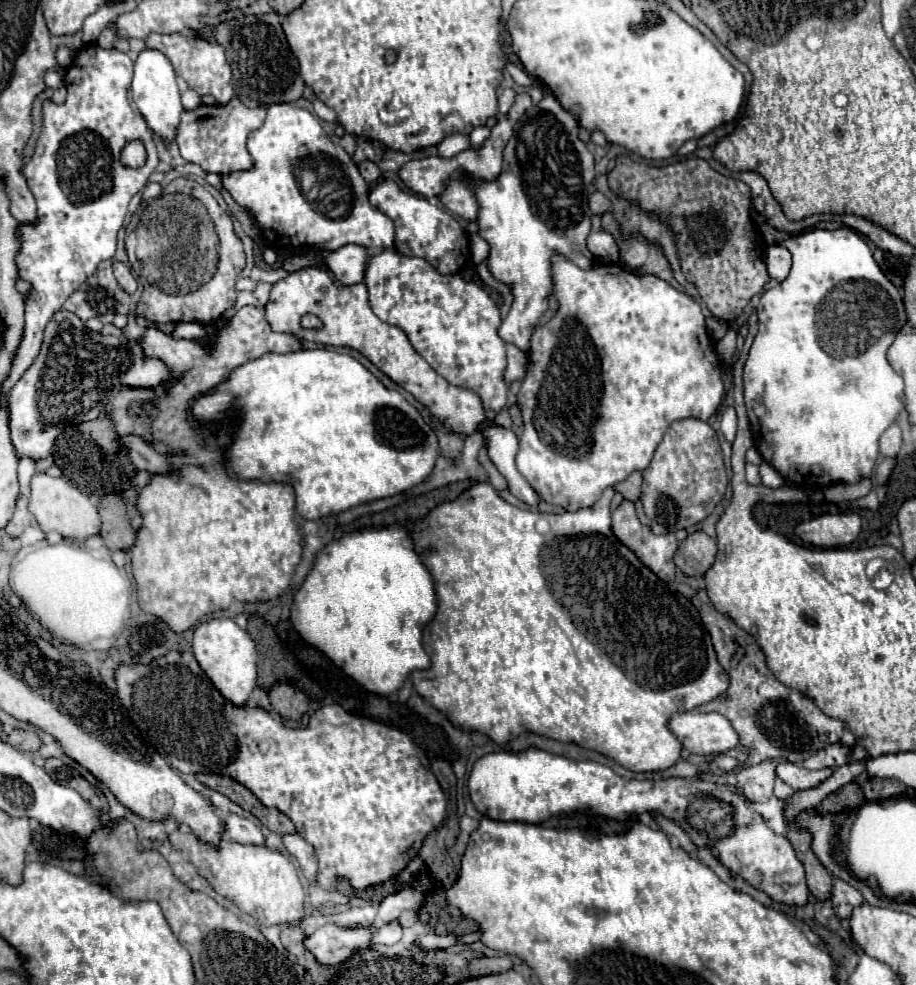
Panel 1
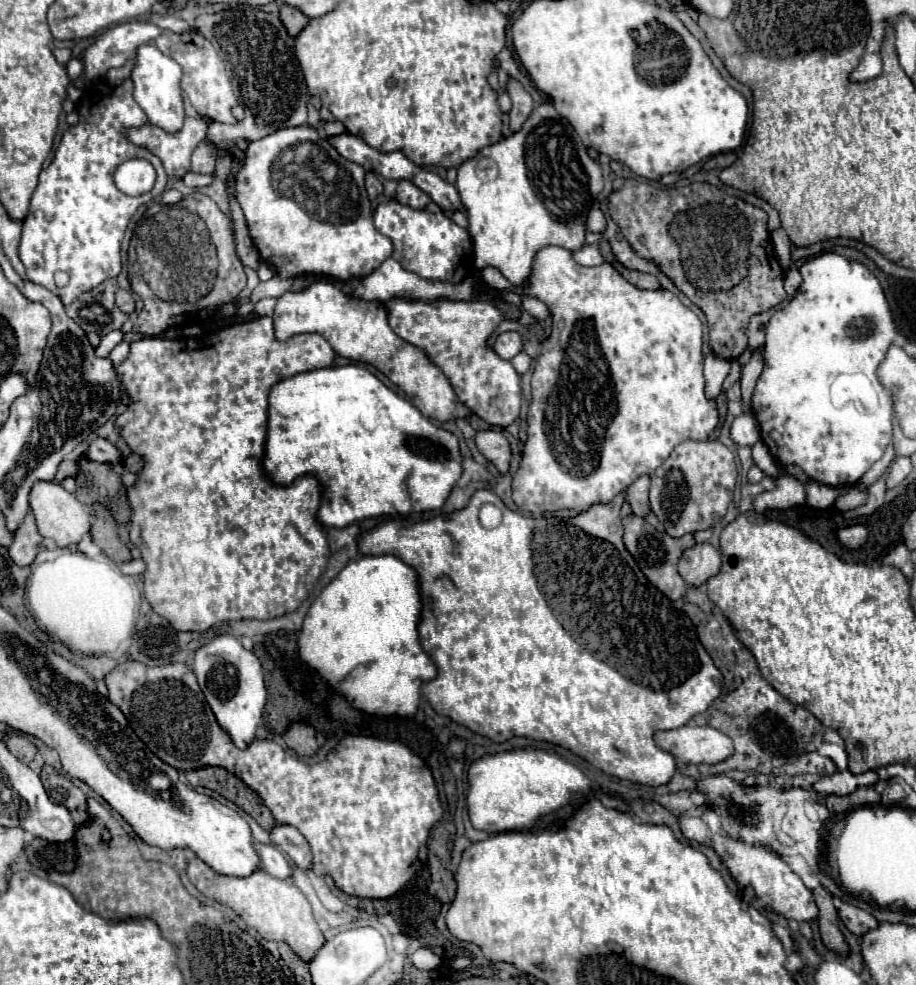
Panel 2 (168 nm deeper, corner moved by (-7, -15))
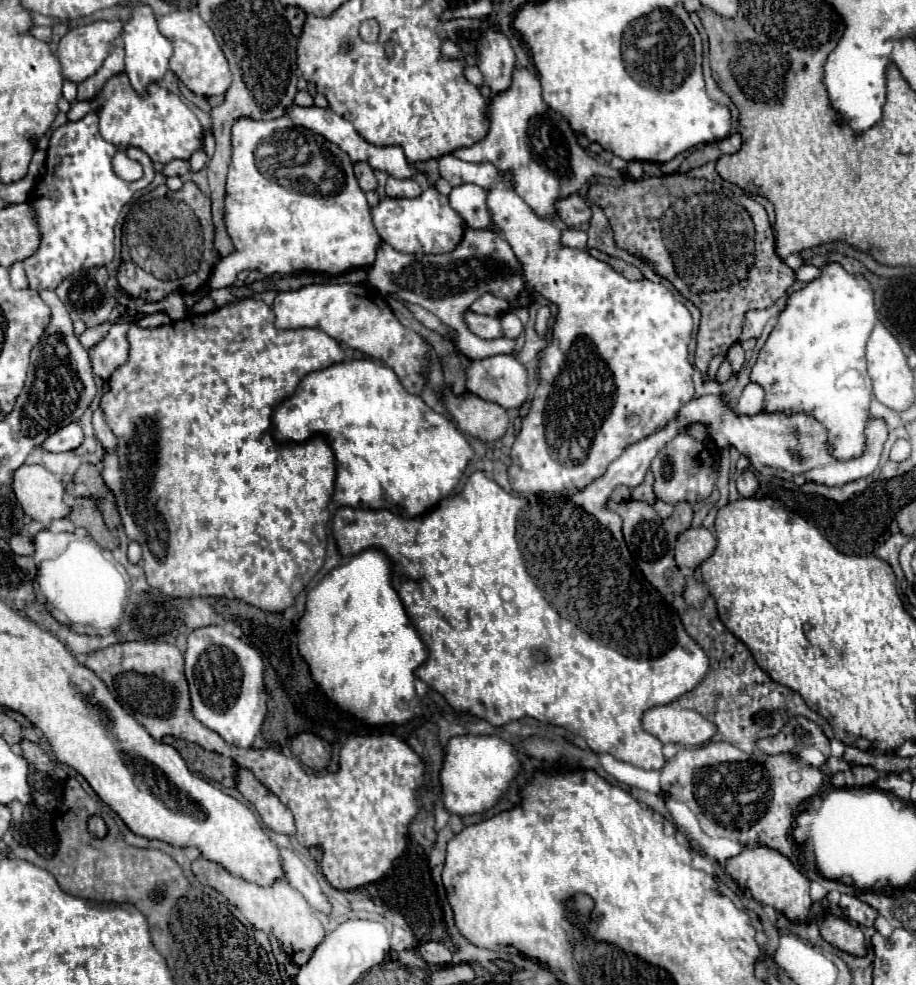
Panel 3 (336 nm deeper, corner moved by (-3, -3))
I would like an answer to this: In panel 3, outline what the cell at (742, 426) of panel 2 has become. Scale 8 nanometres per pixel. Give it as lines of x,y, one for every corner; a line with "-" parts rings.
748,383
738,399
736,411
742,415
756,415
764,409
764,391
758,383

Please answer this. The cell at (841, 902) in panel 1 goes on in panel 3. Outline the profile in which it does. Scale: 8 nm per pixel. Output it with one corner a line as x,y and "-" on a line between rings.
842,895
840,909
848,919
852,919
854,923
864,925
864,927
874,927
874,919
878,917
878,913
868,903
864,903
852,895

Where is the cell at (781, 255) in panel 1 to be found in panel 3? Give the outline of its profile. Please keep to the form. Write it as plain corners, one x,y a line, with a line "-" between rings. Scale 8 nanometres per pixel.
804,265
796,271
798,281
814,281
814,279
818,279
818,275
820,275
820,269
814,265

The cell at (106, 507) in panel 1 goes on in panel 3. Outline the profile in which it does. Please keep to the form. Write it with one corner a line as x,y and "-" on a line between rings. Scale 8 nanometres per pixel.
76,499
68,519
74,523
74,527
82,527
88,531
88,535
104,549
116,549
118,539
108,531
108,527
102,521
102,513
96,507
94,499

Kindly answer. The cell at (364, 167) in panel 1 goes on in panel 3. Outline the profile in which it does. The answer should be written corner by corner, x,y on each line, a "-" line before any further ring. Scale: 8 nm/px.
356,163
354,173
356,173
358,185
362,191
374,191
378,187
378,181
374,177
374,169
368,163

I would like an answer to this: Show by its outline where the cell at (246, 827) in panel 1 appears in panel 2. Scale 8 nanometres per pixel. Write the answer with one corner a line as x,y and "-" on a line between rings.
254,843
258,857
260,857
260,865
264,871
268,871
270,875
278,877
278,879
288,879
292,873
292,867
288,865
288,861
284,859
284,855
274,847
274,845
264,845
264,843

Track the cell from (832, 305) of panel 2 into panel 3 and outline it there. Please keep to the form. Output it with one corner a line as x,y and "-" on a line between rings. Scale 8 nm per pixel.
838,263
826,265
818,279
810,281
804,289
790,295
784,311
778,317
776,327
768,335
758,359
752,367
752,381
766,391
764,411
784,413
810,413
828,431
832,455
838,459
852,459
862,455
866,447
864,427
870,419
868,405
872,399
872,381
866,375
866,341
876,325
874,293
864,277
854,277

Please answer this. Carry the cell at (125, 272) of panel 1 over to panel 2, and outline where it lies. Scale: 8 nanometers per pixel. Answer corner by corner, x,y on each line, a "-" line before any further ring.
120,289
118,293
116,293
116,305
126,313
126,315
130,315
132,311
134,311
134,307
136,307
136,301
134,301
134,295
130,293
130,291
124,291
124,289

